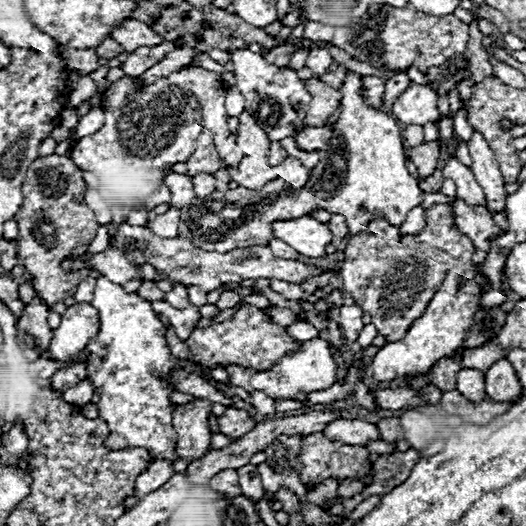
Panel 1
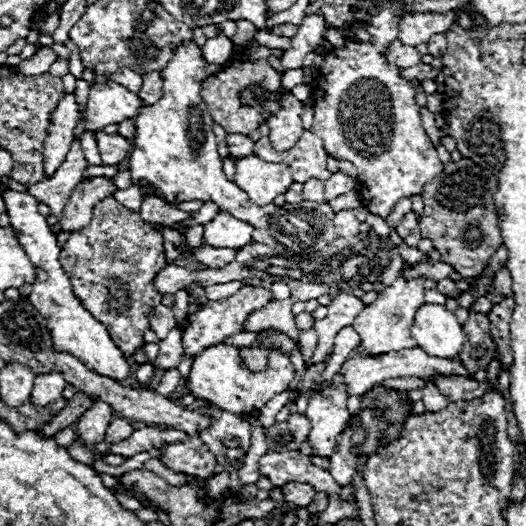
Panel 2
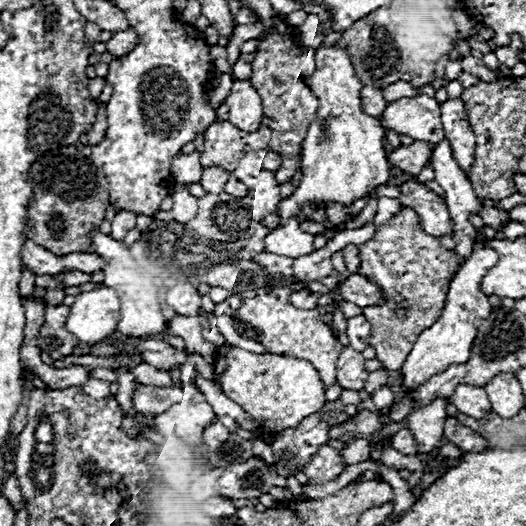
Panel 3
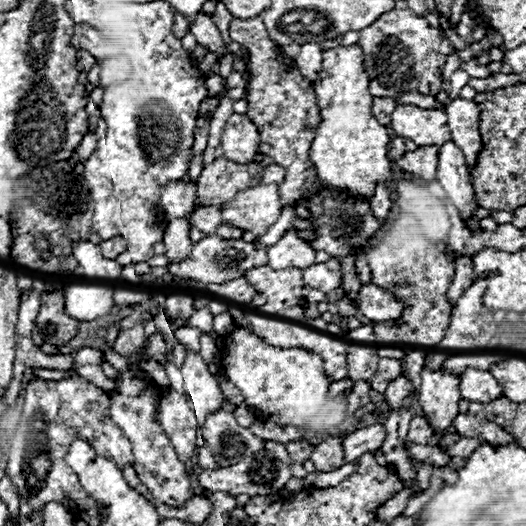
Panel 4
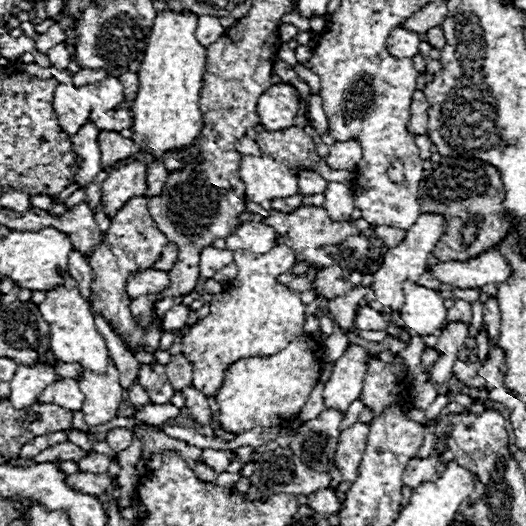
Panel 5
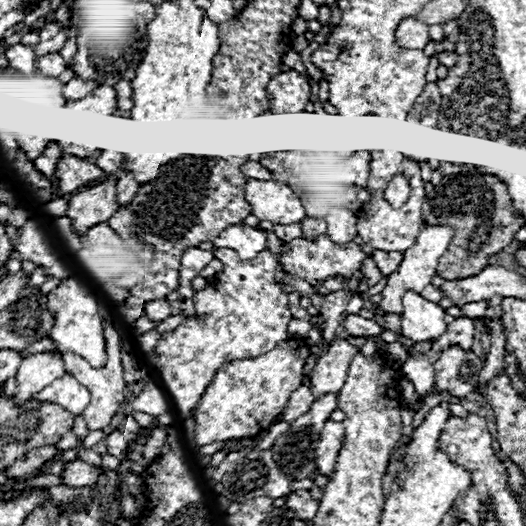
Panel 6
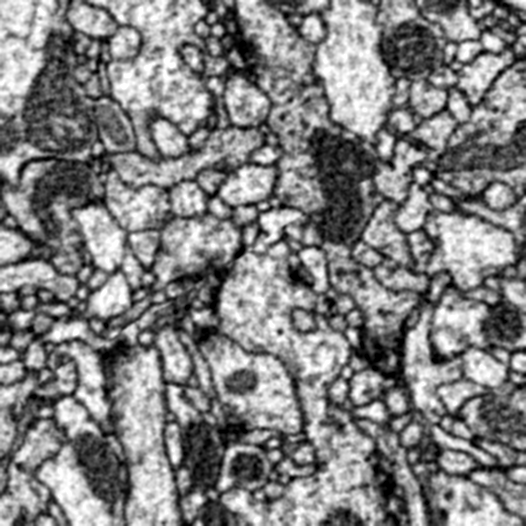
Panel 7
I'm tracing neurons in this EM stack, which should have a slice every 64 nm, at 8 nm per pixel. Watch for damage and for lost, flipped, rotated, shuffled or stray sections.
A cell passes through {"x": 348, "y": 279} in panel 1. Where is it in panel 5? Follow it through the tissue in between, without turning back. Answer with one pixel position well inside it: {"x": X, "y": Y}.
{"x": 134, "y": 242}

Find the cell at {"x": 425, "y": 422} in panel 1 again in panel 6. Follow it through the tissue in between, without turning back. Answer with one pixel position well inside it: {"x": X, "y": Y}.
{"x": 108, "y": 388}

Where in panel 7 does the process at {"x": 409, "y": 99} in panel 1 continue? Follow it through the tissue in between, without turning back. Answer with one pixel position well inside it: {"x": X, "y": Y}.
{"x": 424, "y": 100}

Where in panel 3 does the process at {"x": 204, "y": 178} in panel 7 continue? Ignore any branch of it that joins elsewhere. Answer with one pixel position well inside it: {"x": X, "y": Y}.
{"x": 213, "y": 180}

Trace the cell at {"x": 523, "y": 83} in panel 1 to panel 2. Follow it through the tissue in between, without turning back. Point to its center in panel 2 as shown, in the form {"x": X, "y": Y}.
{"x": 40, "y": 63}

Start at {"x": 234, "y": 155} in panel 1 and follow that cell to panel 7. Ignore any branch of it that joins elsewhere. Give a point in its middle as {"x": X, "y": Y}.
{"x": 247, "y": 107}

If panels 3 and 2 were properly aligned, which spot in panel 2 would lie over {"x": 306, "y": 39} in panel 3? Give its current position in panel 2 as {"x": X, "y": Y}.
{"x": 225, "y": 51}

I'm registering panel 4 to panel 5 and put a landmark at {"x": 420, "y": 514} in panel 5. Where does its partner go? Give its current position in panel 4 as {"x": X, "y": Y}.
{"x": 114, "y": 486}

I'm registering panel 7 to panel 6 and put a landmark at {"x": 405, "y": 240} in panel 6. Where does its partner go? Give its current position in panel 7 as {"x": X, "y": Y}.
{"x": 122, "y": 222}

